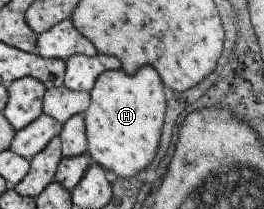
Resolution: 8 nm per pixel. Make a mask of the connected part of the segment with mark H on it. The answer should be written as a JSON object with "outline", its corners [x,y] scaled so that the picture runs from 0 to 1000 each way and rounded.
{"outline":[[[580,316],[527,325],[504,364],[462,325],[383,349],[341,431],[345,498],[314,541],[333,679],[330,727],[352,775],[489,852],[572,789],[606,679],[629,560],[617,392]]]}

